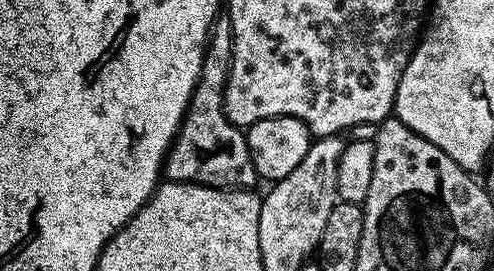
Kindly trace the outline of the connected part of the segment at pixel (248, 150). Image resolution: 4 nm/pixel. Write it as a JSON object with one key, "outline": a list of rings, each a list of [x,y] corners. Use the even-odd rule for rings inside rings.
{"outline":[[[218,18],[212,24],[207,40],[207,54],[203,59],[201,78],[197,81],[197,88],[193,91],[193,98],[189,100],[189,108],[185,111],[185,117],[181,120],[181,127],[177,131],[173,144],[165,152],[163,160],[163,175],[166,180],[175,183],[201,183],[205,187],[228,188],[229,170],[238,167],[245,179],[253,179],[257,171],[253,168],[253,159],[261,166],[263,174],[269,181],[276,181],[287,177],[303,157],[307,157],[307,149],[311,142],[309,126],[302,119],[296,119],[294,115],[273,115],[270,119],[261,119],[247,128],[249,143],[244,139],[242,128],[234,127],[225,117],[225,84],[229,81],[229,68],[233,61],[233,26],[228,18]]]}

